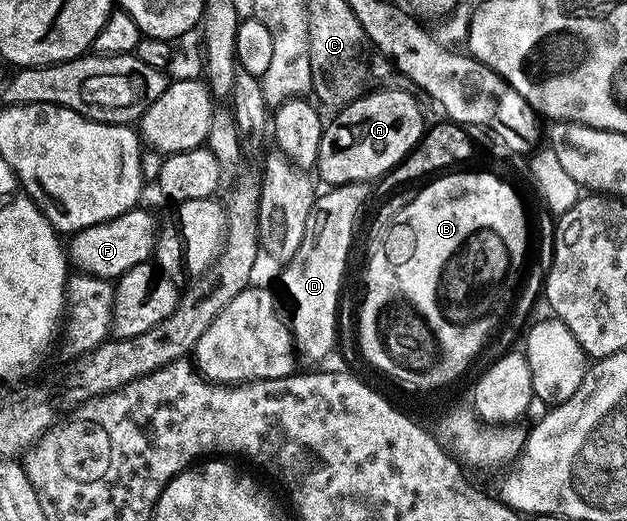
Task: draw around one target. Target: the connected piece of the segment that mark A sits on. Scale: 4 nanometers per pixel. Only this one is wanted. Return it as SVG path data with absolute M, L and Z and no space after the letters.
M386 88L383 92L367 91L331 120L334 121L331 124L329 121L322 133L316 169L317 179L322 179L330 188L369 185L383 179L410 156L428 127L421 106L408 93L397 92L394 88Z

